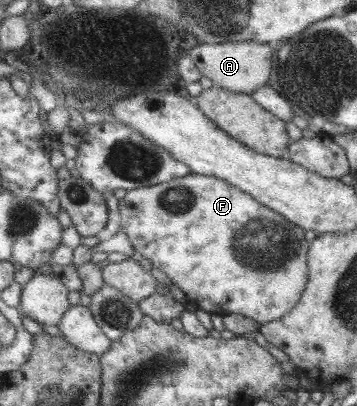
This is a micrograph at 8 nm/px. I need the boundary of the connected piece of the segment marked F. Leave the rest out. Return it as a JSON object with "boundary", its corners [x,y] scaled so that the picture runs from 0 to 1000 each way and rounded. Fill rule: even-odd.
{"boundary":[[[532,429],[434,458],[356,468],[353,480],[333,493],[333,510],[345,539],[342,567],[361,581],[375,616],[392,623],[401,635],[420,640],[426,655],[459,667],[479,695],[515,719],[527,744],[541,746],[555,761],[616,778],[664,771],[709,786],[717,796],[739,798],[768,786],[784,786],[790,776],[807,771],[835,746],[846,719],[852,719],[857,685],[863,685],[857,623],[866,603],[852,586],[854,569],[810,549],[790,530],[762,520],[742,502],[723,500],[709,483],[672,470],[653,453],[639,453],[625,441],[599,433]]]}

